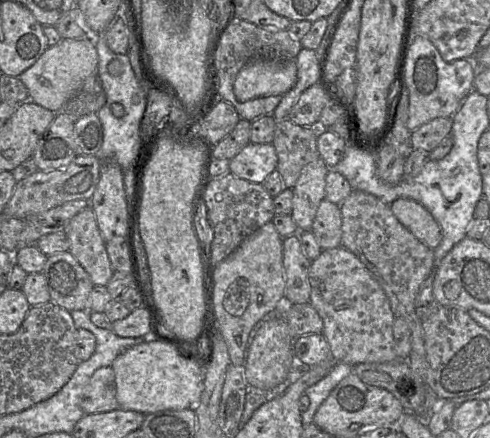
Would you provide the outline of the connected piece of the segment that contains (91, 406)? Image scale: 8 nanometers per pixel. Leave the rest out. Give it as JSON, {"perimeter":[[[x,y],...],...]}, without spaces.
{"perimeter":[[[111,366],[97,369],[80,398],[84,414],[103,413],[119,407],[116,398],[115,373]]]}

